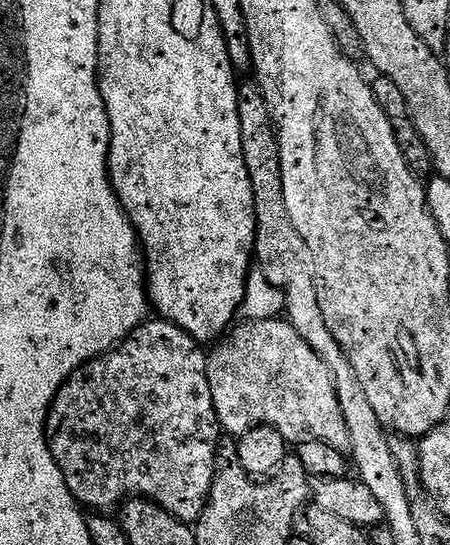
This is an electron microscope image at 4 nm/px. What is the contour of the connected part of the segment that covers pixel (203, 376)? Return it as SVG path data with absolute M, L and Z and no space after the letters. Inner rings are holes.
M146 321L133 330L132 335L120 344L116 349L99 359L92 359L84 367L73 372L53 399L53 406L47 412L45 420L45 433L49 445L49 451L55 457L59 469L65 478L67 489L82 508L109 509L124 504L130 497L148 499L151 503L157 503L168 515L173 515L180 523L196 524L200 519L205 501L209 498L209 490L213 484L213 472L215 470L215 456L219 446L219 424L217 414L213 412L209 378L207 377L207 351L202 344L193 339L183 329L179 329L173 323L164 321Z

